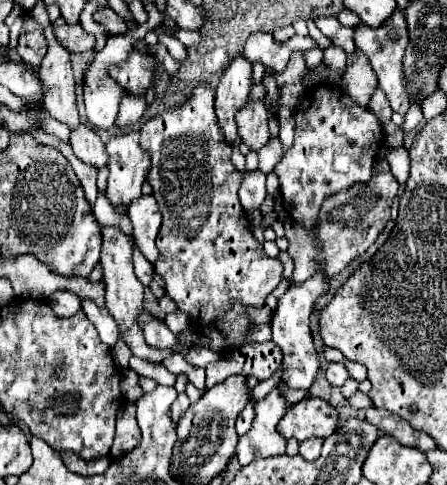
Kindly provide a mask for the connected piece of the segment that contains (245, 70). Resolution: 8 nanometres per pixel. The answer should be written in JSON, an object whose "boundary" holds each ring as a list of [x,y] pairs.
{"boundary":[[[238,56],[222,74],[220,84],[216,88],[214,104],[218,126],[224,132],[224,142],[230,146],[234,146],[238,138],[234,114],[244,106],[250,88],[252,88],[252,64],[244,56]]]}

